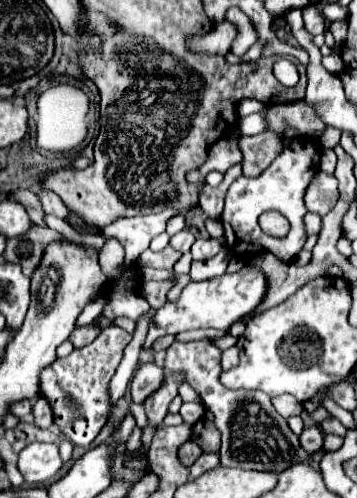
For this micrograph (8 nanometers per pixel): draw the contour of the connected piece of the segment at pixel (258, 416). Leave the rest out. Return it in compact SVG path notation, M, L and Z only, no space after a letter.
M196 340L196 342L174 342L166 350L166 368L168 370L182 370L186 372L186 382L192 384L192 388L200 394L202 404L206 410L212 410L214 424L222 432L222 448L220 448L220 464L222 466L236 466L244 470L262 470L262 472L274 472L282 474L288 466L294 466L298 462L308 460L308 452L300 446L298 436L290 430L288 422L274 410L270 396L260 390L228 390L220 382L220 354L210 340Z

